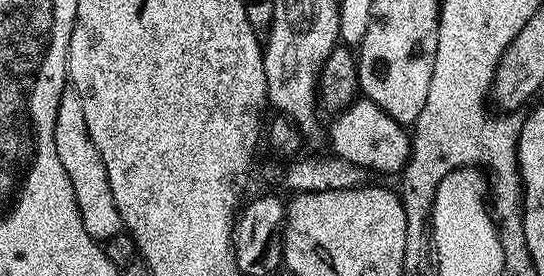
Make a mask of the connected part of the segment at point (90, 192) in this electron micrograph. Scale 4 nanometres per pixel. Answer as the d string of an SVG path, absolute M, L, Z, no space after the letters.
M72 85L62 90L60 105L56 109L56 153L60 157L60 165L64 165L64 173L68 173L68 181L72 181L72 193L76 193L76 205L80 209L84 229L88 229L90 236L99 241L107 241L121 232L124 224L120 209L116 201L112 201L112 185L108 185L104 161L96 145L92 145L88 125L84 125L82 102Z

